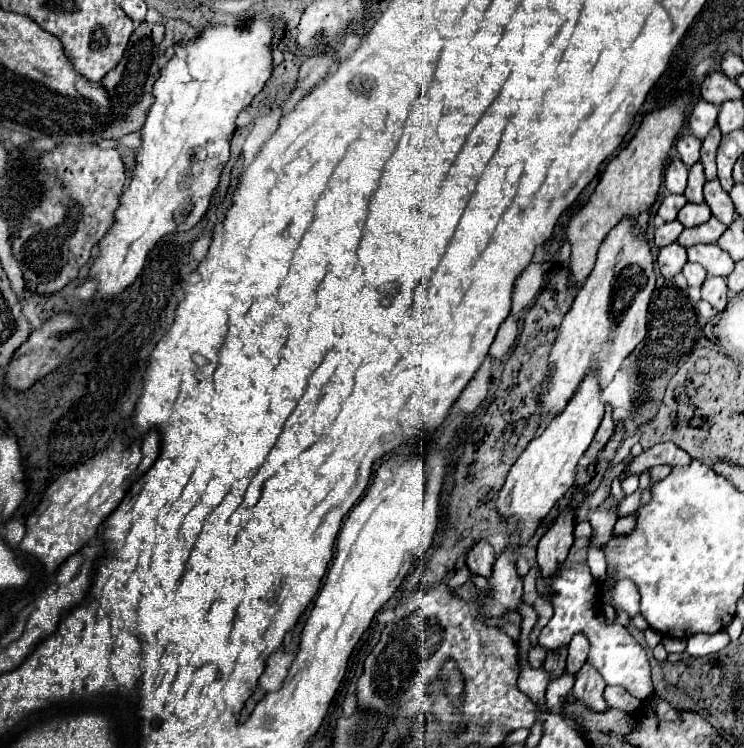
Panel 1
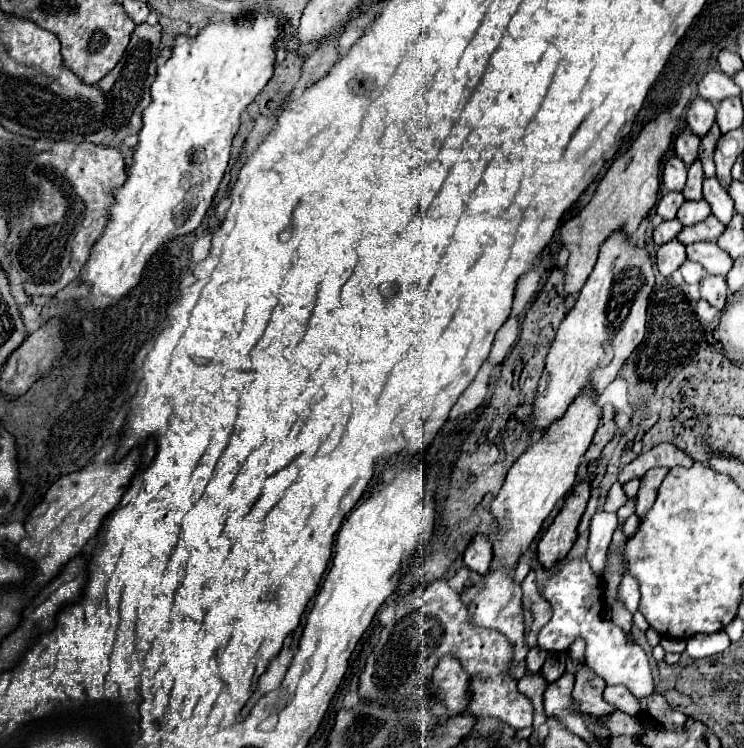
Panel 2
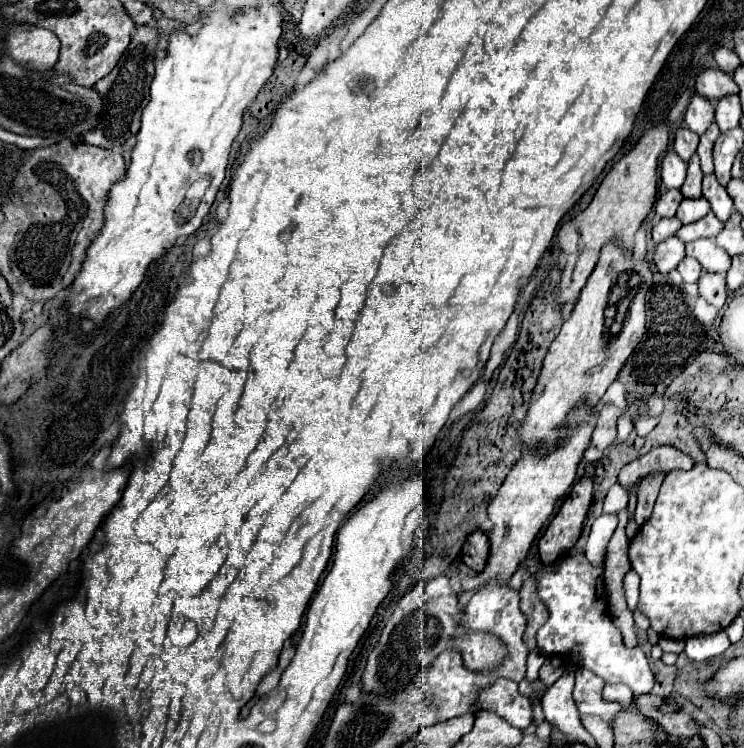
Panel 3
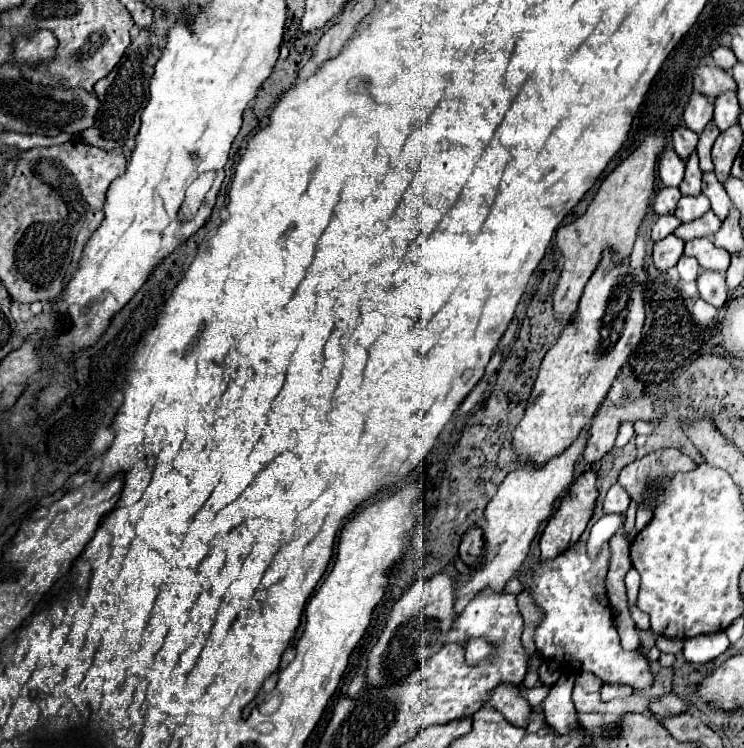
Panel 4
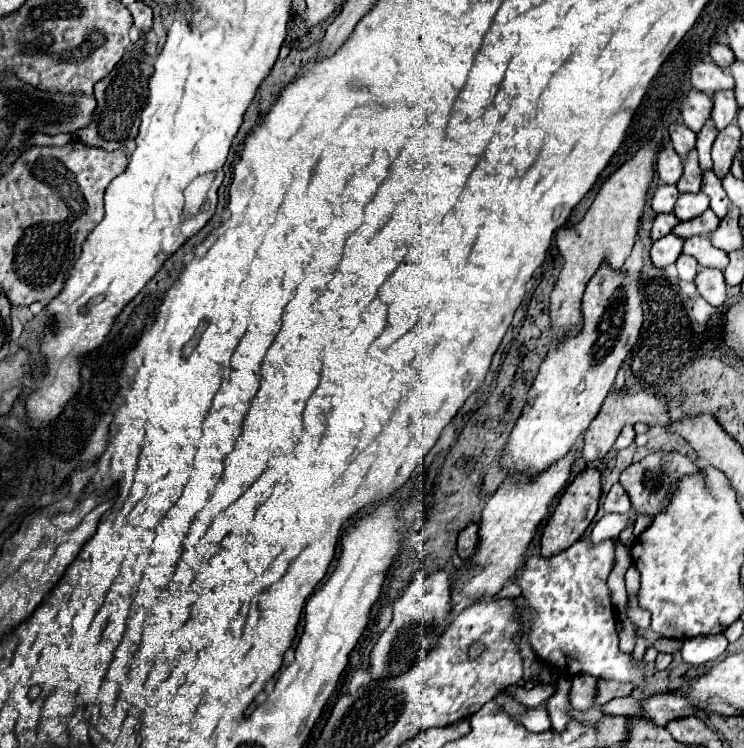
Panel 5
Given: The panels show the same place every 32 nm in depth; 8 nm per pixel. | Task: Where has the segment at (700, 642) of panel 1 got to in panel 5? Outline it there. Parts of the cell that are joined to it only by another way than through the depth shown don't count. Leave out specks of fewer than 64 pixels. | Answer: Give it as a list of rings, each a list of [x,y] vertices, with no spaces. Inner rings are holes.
[[[712,634],[712,636],[696,636],[684,640],[682,646],[682,658],[688,664],[706,664],[716,660],[720,654],[724,654],[728,646],[728,640],[722,634]]]

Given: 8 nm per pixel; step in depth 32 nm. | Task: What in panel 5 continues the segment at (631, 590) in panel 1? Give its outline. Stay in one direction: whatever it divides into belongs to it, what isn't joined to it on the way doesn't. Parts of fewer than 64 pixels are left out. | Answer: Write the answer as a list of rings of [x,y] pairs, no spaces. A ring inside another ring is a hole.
[[[632,565],[625,574],[625,586],[629,597],[637,594],[640,588],[640,573]]]

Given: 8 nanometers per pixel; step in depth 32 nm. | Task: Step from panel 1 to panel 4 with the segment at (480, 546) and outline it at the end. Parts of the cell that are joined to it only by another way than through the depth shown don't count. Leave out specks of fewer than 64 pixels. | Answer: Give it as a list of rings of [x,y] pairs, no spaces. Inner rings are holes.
[[[472,528],[462,536],[458,554],[460,554],[460,560],[470,568],[476,568],[480,564],[484,554],[484,534],[480,528]]]

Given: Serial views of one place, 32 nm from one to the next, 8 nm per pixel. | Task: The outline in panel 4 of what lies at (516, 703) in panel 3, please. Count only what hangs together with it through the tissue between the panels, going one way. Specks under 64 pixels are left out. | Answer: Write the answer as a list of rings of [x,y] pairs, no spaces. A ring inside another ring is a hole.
[[[500,682],[484,702],[492,706],[496,712],[500,712],[510,724],[526,728],[532,706],[526,702],[526,698],[520,696],[518,686],[512,682]]]

